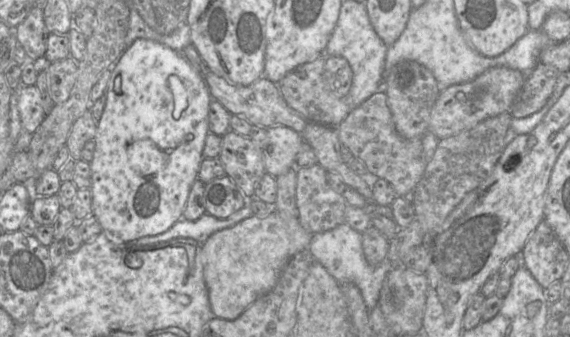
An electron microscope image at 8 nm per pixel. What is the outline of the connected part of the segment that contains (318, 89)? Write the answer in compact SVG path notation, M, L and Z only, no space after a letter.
M321 55L311 62L299 65L277 83L280 93L289 107L304 119L337 127L349 114L352 107L346 98L339 98L330 92L324 80L326 55Z

